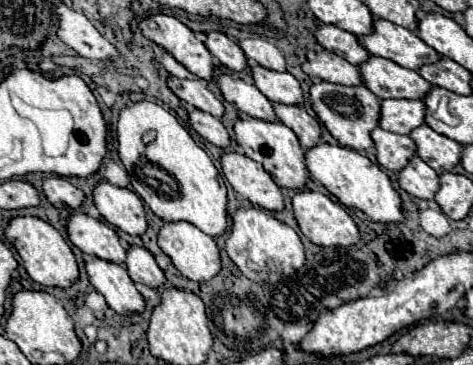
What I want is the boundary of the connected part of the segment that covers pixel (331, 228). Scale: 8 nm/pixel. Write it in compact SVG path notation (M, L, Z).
M300 191L292 199L292 207L294 207L296 221L300 225L300 231L314 245L322 245L322 247L348 247L348 245L356 245L360 241L360 233L358 233L358 227L356 227L354 219L350 217L350 213L338 201L332 201L326 195L322 195L322 193Z

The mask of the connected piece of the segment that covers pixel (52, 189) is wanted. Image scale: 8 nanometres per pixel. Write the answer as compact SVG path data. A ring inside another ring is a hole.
M50 177L44 181L44 195L54 207L68 207L68 209L78 209L84 201L84 193L74 187L70 181L64 177Z

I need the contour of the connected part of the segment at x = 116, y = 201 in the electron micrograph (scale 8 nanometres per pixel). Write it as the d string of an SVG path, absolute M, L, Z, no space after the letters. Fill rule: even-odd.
M100 183L94 191L94 203L106 223L122 229L132 237L146 233L148 221L144 203L134 191L114 187L110 183Z

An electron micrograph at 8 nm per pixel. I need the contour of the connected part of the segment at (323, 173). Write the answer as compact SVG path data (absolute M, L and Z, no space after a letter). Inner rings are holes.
M318 143L316 147L306 151L306 167L314 181L320 181L344 207L348 207L362 221L374 221L374 223L404 221L402 199L398 191L392 187L388 175L366 155L348 147Z

